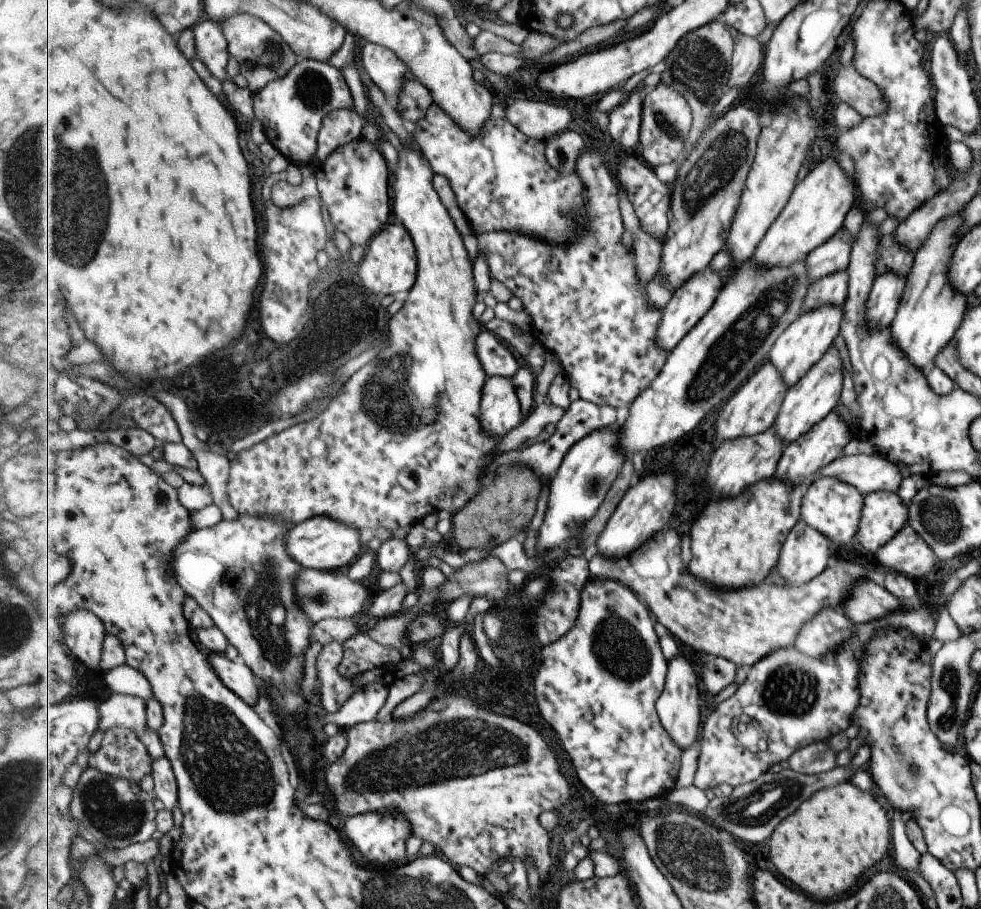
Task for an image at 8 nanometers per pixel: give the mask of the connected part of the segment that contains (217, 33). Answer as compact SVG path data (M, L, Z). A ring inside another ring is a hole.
M208 18L194 30L198 58L223 82L228 78L228 62L231 60L229 42L219 22Z

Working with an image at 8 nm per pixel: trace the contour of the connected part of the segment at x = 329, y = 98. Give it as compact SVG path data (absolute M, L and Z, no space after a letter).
M315 59L300 60L287 76L272 80L254 95L256 118L263 123L269 142L295 165L316 161L318 136L324 120L333 111L353 109L354 104L344 72L327 61Z

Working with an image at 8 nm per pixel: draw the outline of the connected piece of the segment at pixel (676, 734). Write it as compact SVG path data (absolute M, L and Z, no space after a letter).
M679 654L669 661L666 687L661 698L656 702L656 709L660 714L660 719L669 731L669 734L680 744L682 750L687 750L701 732L701 716L703 716L704 690L702 683L697 680L697 674L689 660Z

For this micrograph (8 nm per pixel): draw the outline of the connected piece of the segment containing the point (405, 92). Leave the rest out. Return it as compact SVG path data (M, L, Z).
M409 76L398 96L396 109L412 127L418 120L425 118L433 103L432 92L428 87L419 79Z

